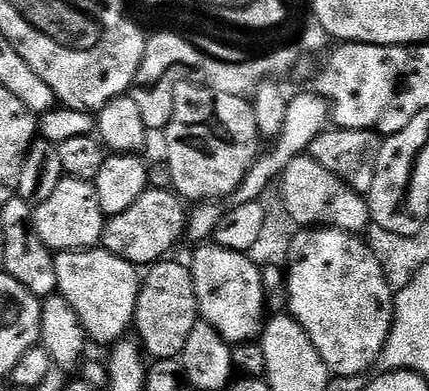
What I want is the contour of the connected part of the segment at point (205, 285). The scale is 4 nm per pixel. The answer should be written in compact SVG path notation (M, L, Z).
M216 245L201 247L193 255L193 263L188 264L189 272L193 275L193 289L197 298L197 310L200 318L225 338L230 345L245 345L256 340L263 330L267 319L265 294L261 281L261 267L249 260L250 256L243 251L231 251Z

